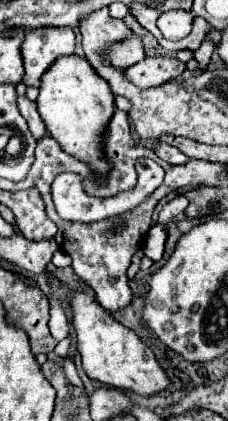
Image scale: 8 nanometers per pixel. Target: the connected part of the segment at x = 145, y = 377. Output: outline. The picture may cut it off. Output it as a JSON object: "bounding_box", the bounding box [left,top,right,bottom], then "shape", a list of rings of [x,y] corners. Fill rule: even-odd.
{"bounding_box":[70,290,170,396],"shape":[[[76,290],[70,294],[74,312],[74,328],[78,334],[78,352],[82,356],[84,372],[90,380],[118,390],[130,390],[140,396],[154,396],[170,384],[166,372],[154,358],[154,352],[126,326],[116,322],[94,298],[94,290]]]}

